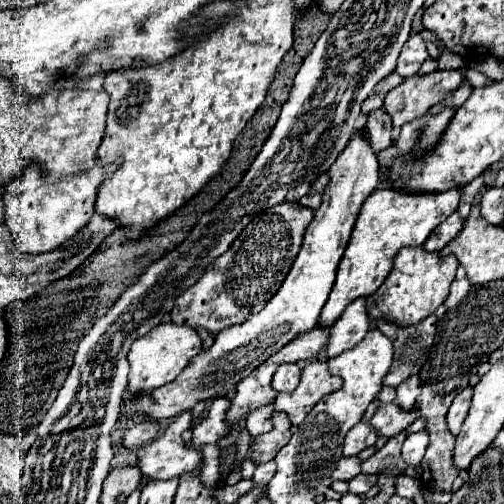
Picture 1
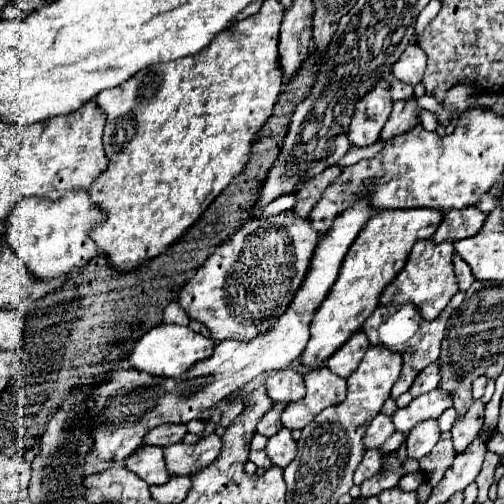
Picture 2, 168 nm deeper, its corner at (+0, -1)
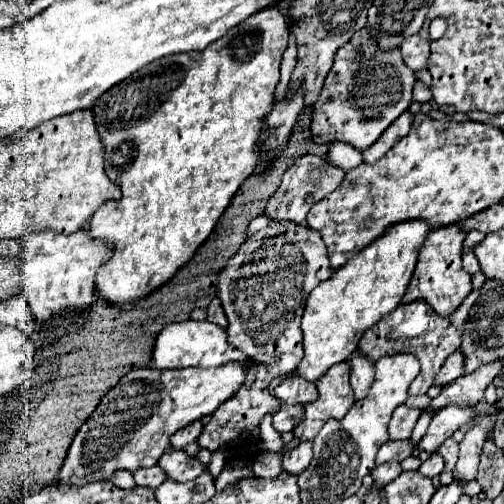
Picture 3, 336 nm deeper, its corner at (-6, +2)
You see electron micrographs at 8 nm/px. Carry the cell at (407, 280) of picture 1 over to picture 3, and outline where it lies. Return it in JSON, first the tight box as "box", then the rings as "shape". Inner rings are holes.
{"box":[402,225,472,317],"shape":[[[446,225],[432,229],[428,239],[424,241],[418,263],[414,269],[414,275],[408,283],[408,289],[404,293],[402,303],[412,303],[412,301],[426,301],[438,315],[448,317],[454,313],[454,309],[464,301],[464,297],[472,291],[472,275],[462,269],[462,241],[466,233],[460,231],[456,225]]]}

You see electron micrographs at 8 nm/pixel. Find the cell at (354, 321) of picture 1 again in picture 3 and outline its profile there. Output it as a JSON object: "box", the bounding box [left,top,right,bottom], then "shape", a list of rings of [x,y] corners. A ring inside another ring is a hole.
{"box":[346,351,374,399],"shape":[[[356,351],[352,355],[352,359],[348,359],[346,363],[352,367],[350,383],[356,393],[356,399],[362,399],[374,381],[374,363],[368,363],[368,359],[364,359],[364,355],[360,355],[360,351]]]}

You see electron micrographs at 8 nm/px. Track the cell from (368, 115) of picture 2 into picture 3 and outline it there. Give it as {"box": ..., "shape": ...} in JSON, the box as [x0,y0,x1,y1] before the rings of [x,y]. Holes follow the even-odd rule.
{"box":[312,29,416,151],"shape":[[[366,29],[356,31],[352,39],[342,45],[334,57],[334,65],[324,81],[320,99],[312,113],[314,141],[344,141],[360,151],[376,143],[384,129],[410,107],[416,73],[402,61],[398,49],[378,51],[374,39]]]}

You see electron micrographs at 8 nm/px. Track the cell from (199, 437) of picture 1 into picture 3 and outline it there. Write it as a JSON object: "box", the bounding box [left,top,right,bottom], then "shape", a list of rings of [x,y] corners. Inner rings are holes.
{"box":[158,449,208,483],"shape":[[[168,449],[158,463],[166,475],[178,483],[184,481],[192,481],[196,477],[200,477],[202,473],[208,473],[208,465],[202,465],[196,457],[186,455],[182,449]]]}

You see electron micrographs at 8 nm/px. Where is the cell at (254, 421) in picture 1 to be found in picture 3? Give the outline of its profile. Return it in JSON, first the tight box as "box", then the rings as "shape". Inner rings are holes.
{"box":[272,405,304,433],"shape":[[[280,405],[280,411],[276,411],[276,413],[272,415],[272,425],[274,425],[274,429],[276,429],[278,433],[292,431],[294,425],[302,419],[302,413],[304,413],[302,405],[292,405],[292,407]]]}

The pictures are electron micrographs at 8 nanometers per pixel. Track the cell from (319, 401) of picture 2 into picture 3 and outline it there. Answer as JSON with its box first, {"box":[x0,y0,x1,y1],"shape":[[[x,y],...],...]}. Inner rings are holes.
{"box":[294,363,354,441],"shape":[[[336,363],[330,367],[316,383],[320,397],[314,403],[304,405],[304,419],[294,427],[294,435],[302,441],[314,439],[316,431],[330,419],[342,419],[354,405],[354,391],[348,381],[350,367],[346,363]]]}

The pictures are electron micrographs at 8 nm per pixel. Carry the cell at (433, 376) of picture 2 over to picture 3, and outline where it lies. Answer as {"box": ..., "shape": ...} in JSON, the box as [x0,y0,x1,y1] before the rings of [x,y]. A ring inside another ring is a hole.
{"box":[432,351,464,385],"shape":[[[456,351],[456,353],[452,353],[446,361],[444,361],[444,365],[442,365],[442,369],[438,371],[438,375],[436,375],[436,379],[434,379],[434,383],[432,385],[448,385],[448,383],[452,383],[454,379],[458,379],[460,375],[464,375],[464,369],[462,369],[462,353],[460,351]]]}

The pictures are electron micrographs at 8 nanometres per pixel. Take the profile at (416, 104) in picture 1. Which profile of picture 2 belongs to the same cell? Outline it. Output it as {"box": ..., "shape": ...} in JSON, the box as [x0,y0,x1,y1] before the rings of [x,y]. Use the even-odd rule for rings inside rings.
{"box":[380,98,418,140],"shape":[[[414,98],[394,102],[392,116],[390,116],[390,120],[388,120],[386,126],[384,126],[380,140],[390,140],[390,138],[394,138],[394,136],[400,136],[400,134],[412,130],[412,126],[418,124],[418,114],[416,114],[416,110],[418,110],[418,104],[416,104]]]}

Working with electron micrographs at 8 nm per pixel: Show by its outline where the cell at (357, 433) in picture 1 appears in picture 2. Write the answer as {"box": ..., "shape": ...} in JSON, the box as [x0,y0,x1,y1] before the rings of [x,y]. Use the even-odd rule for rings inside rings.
{"box":[364,414,396,448],"shape":[[[378,414],[374,418],[374,422],[366,430],[366,442],[364,442],[364,446],[366,448],[380,448],[394,432],[396,432],[396,428],[394,428],[392,418],[386,416],[386,414]]]}

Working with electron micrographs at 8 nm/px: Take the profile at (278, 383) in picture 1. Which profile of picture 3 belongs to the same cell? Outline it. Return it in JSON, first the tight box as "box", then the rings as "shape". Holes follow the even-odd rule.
{"box":[274,375,318,405],"shape":[[[290,375],[286,377],[276,389],[274,389],[276,397],[286,403],[286,405],[304,405],[304,403],[310,403],[310,401],[316,401],[318,399],[318,391],[316,391],[316,385],[312,381],[306,381],[304,377],[300,375]]]}

